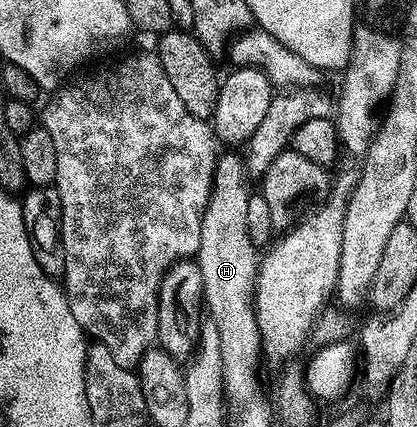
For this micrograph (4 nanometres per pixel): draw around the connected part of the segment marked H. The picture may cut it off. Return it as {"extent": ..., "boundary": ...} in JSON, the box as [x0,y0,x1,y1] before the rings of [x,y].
{"extent":[196,150,263,396],"boundary":[[[225,150],[229,152],[221,152],[218,155],[216,163],[213,166],[213,189],[209,195],[209,201],[205,207],[205,213],[203,214],[203,230],[199,234],[199,250],[196,254],[196,261],[198,266],[201,267],[201,273],[203,274],[203,290],[205,291],[205,303],[207,307],[208,317],[211,319],[212,324],[219,330],[219,342],[221,343],[221,364],[225,367],[225,387],[231,393],[234,392],[237,396],[245,396],[249,392],[249,387],[253,384],[253,371],[257,368],[257,359],[262,359],[263,353],[261,351],[261,331],[257,325],[257,311],[253,309],[253,291],[257,285],[257,265],[259,263],[259,248],[253,244],[250,235],[247,232],[247,204],[248,198],[251,193],[250,177],[247,175],[247,169],[245,167],[245,161],[240,155],[236,156],[236,151]]]}

